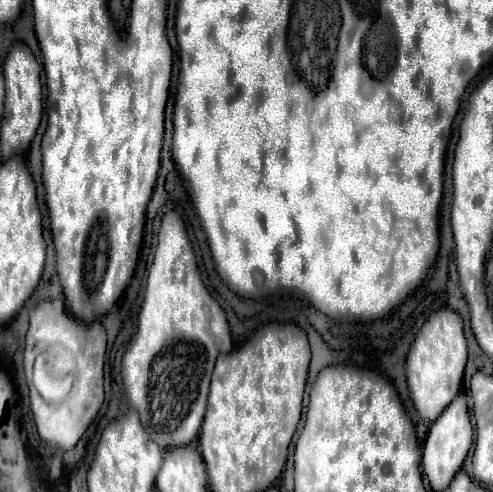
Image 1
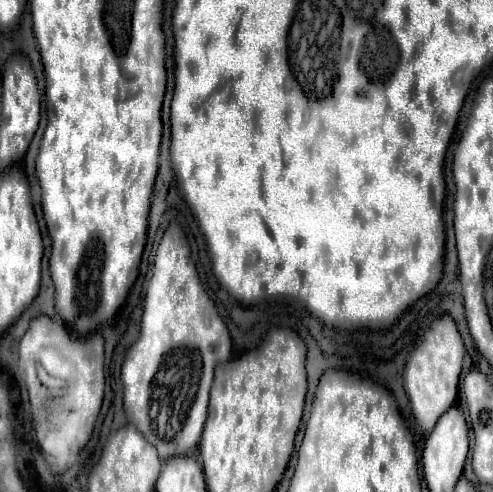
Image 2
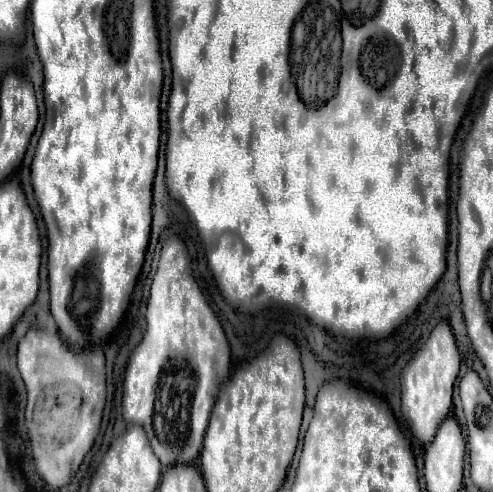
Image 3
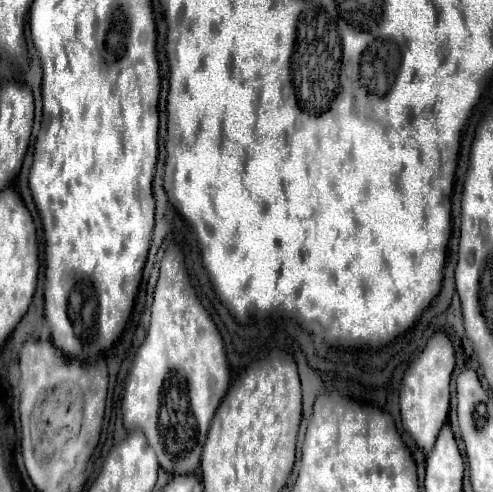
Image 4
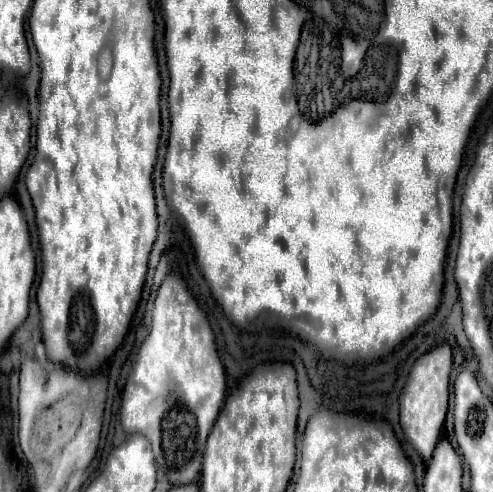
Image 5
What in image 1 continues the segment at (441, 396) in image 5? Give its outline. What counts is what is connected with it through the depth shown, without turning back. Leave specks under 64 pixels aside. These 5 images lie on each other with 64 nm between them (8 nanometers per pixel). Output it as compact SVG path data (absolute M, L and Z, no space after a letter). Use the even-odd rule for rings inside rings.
M440 308L430 314L420 332L416 334L406 358L406 380L420 416L430 424L440 412L454 400L462 388L462 376L466 366L466 336L464 324L456 310Z

